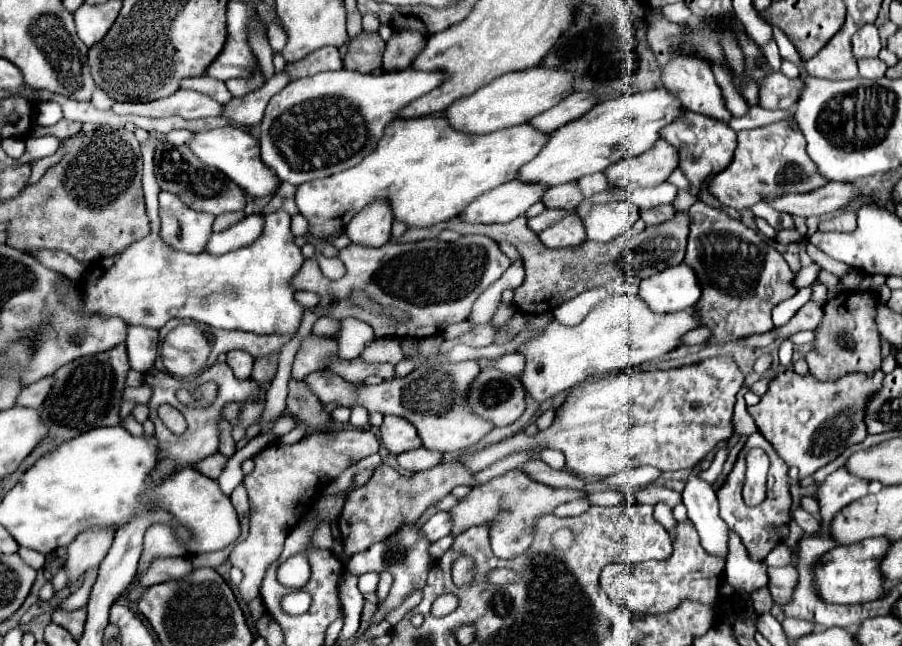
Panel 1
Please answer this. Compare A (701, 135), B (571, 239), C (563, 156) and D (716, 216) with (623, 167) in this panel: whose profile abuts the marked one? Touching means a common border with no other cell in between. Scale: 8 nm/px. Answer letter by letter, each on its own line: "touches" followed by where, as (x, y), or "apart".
A: touches (674, 146)
B: apart
C: touches (632, 157)
D: apart

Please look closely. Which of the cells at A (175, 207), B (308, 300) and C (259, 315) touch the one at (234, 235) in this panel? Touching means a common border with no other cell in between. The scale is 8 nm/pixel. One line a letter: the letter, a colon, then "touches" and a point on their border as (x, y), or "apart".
A: touches (208, 241)
B: apart
C: touches (243, 246)

